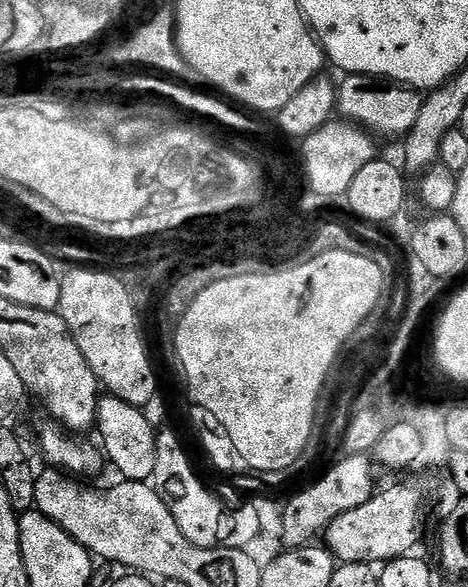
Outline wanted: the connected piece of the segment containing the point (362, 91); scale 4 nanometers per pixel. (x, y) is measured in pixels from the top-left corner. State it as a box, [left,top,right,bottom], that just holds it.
[337,74,423,137]

